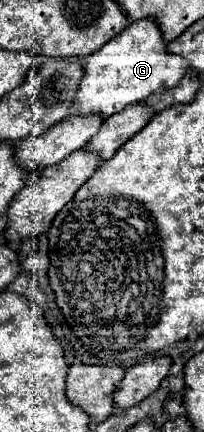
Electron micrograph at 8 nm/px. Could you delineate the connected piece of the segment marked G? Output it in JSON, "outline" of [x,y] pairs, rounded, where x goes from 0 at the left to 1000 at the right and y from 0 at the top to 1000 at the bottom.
{"outline":[[[740,42],[672,46],[583,83],[534,93],[495,116],[407,134],[407,181],[358,231],[358,264],[475,264],[495,273],[534,273],[632,241],[701,236],[750,213],[858,204],[907,167],[917,144],[887,130],[819,120],[819,102],[789,88],[779,60]]]}

